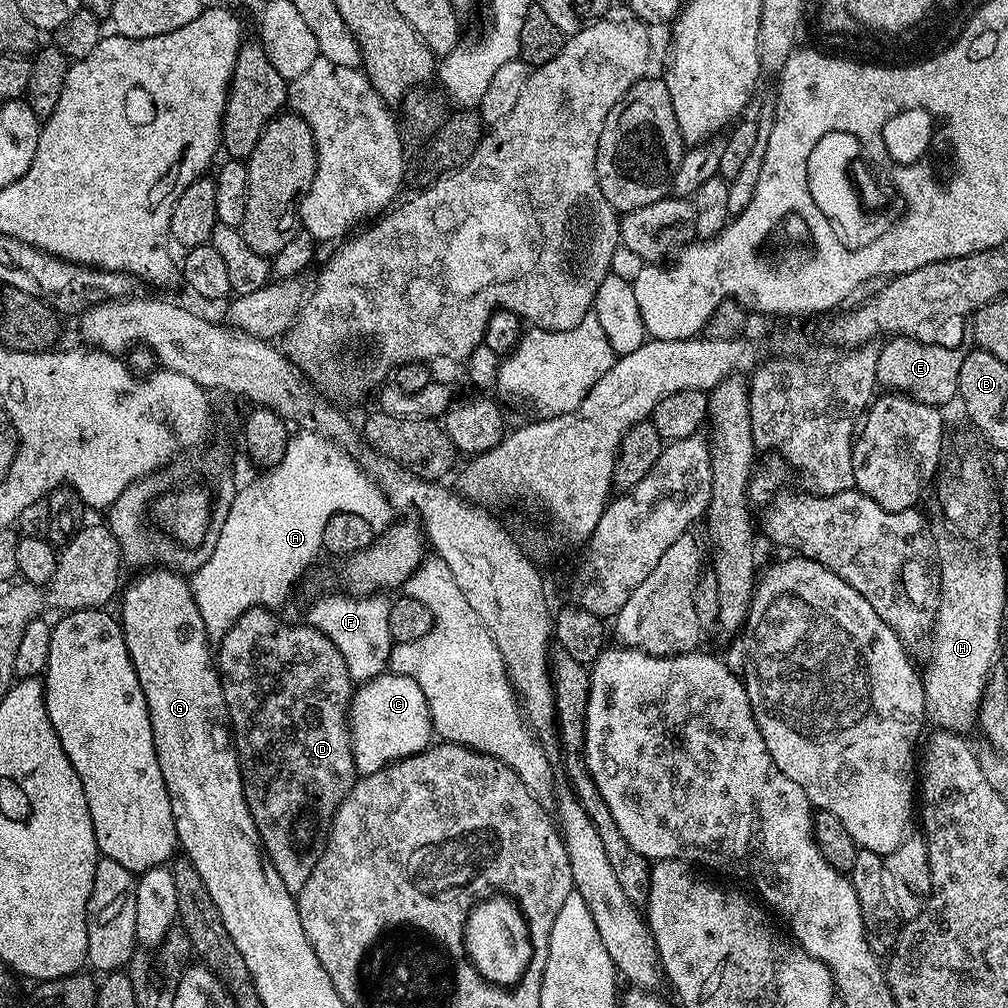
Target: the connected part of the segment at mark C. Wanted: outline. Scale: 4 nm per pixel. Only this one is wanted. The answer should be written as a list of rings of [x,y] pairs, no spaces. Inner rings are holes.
[[[391,670],[373,680],[363,681],[353,691],[348,719],[352,730],[354,766],[360,776],[369,776],[397,760],[416,756],[434,740],[432,715],[426,694],[422,694],[422,686],[418,686],[414,678],[406,678]]]

